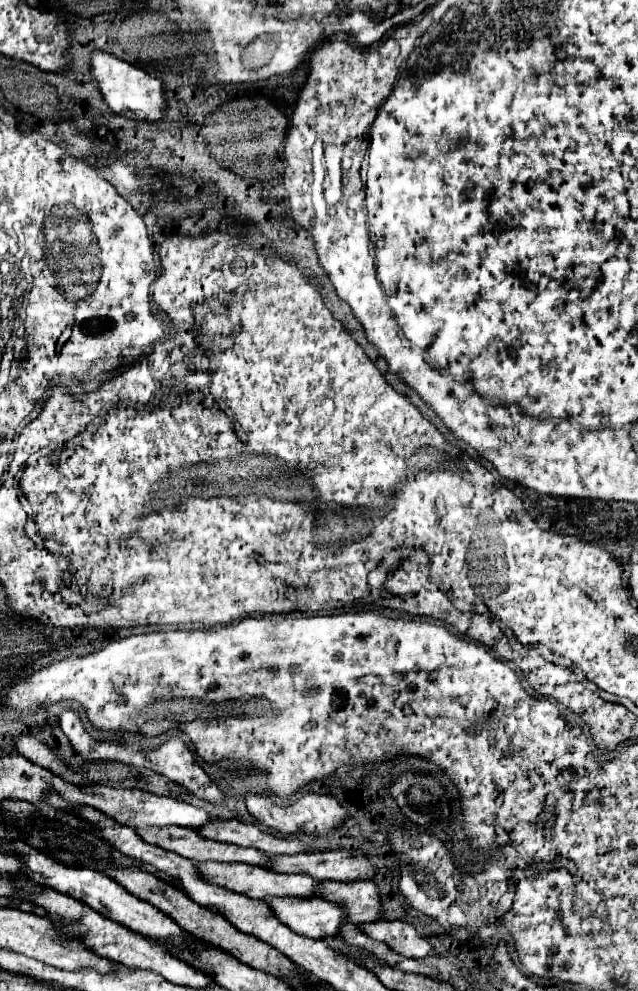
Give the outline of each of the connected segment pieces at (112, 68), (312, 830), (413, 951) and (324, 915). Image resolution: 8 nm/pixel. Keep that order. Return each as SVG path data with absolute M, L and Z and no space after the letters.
M92 50L88 62L90 62L90 78L98 86L104 102L114 114L134 120L160 120L164 110L164 94L162 94L162 82L158 78L152 78L146 70L128 64L124 60L118 60L116 56L100 50Z
M304 792L294 804L276 804L272 798L264 794L244 794L248 812L260 822L266 824L282 834L292 832L308 832L308 834L328 834L332 828L344 824L344 808L338 804L338 800L332 794L318 794L318 792Z
M378 920L378 922L360 924L360 928L362 928L364 934L372 936L374 940L386 942L390 948L394 948L402 956L426 958L432 952L430 940L416 934L414 924L410 924L410 922L404 922L404 920Z
M316 896L312 900L272 898L270 908L282 924L308 938L332 936L342 924L346 924L346 908L342 904Z

